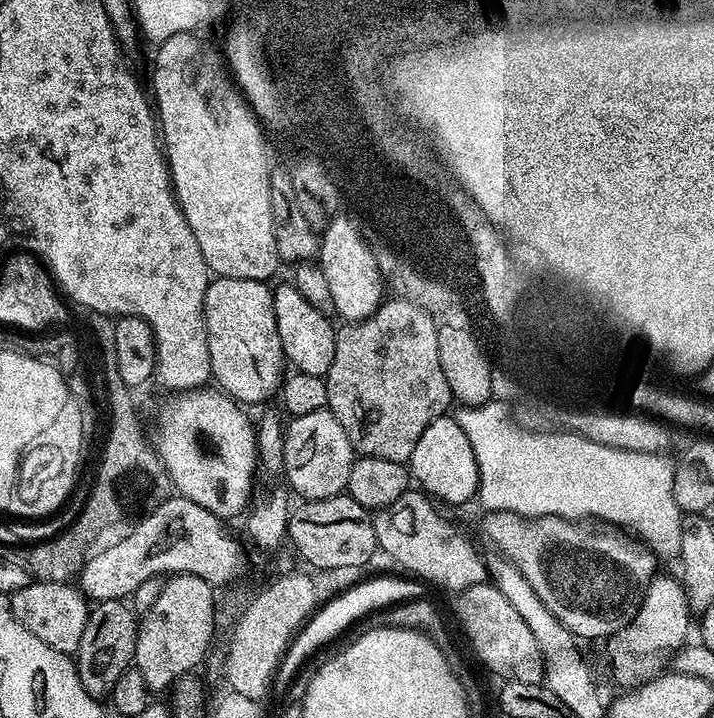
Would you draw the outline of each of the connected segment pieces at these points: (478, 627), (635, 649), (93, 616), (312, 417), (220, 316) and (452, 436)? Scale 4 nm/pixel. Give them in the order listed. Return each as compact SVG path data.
M485 582L470 586L455 597L456 616L476 651L476 656L505 681L517 680L539 684L544 679L544 662L534 636L514 606L503 597L495 584Z
M675 575L653 576L644 589L635 616L620 631L607 637L608 664L612 667L613 682L620 690L631 690L661 675L665 671L662 660L664 652L672 654L676 649L684 647L689 639L688 627L691 624L693 627L694 616L689 609L687 594L681 581Z
M102 600L89 611L74 659L78 678L91 696L111 697L114 682L118 682L127 668L133 667L137 627L137 613L124 600Z
M327 408L314 410L314 414L302 414L291 417L284 429L284 471L283 479L288 479L287 487L300 495L304 500L325 500L331 496L339 496L347 489L350 478L350 466L354 459L352 443L346 438L346 430L334 418L334 414Z
M216 276L209 283L204 299L204 325L210 346L211 379L227 395L241 405L260 404L277 395L286 375L286 361L282 350L282 338L278 338L278 322L274 314L273 289L262 280L226 278Z
M451 415L439 416L418 438L418 446L414 446L414 454L410 461L410 476L416 480L421 489L429 497L437 501L445 500L448 504L464 504L477 495L480 486L478 464L474 458L474 450L470 440L462 431L462 426Z

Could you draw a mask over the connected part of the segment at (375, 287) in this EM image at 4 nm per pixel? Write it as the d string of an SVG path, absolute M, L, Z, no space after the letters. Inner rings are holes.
M344 216L334 217L329 222L328 229L320 236L318 253L318 265L326 276L327 285L330 286L336 307L335 315L344 322L365 320L370 314L374 314L386 292L374 254L368 248L357 221L352 220L347 220Z

